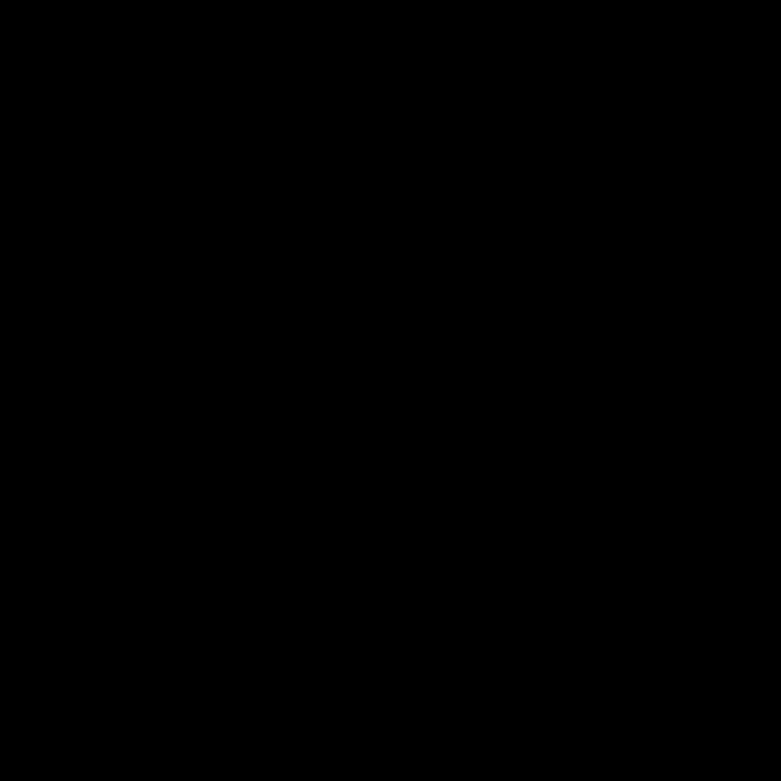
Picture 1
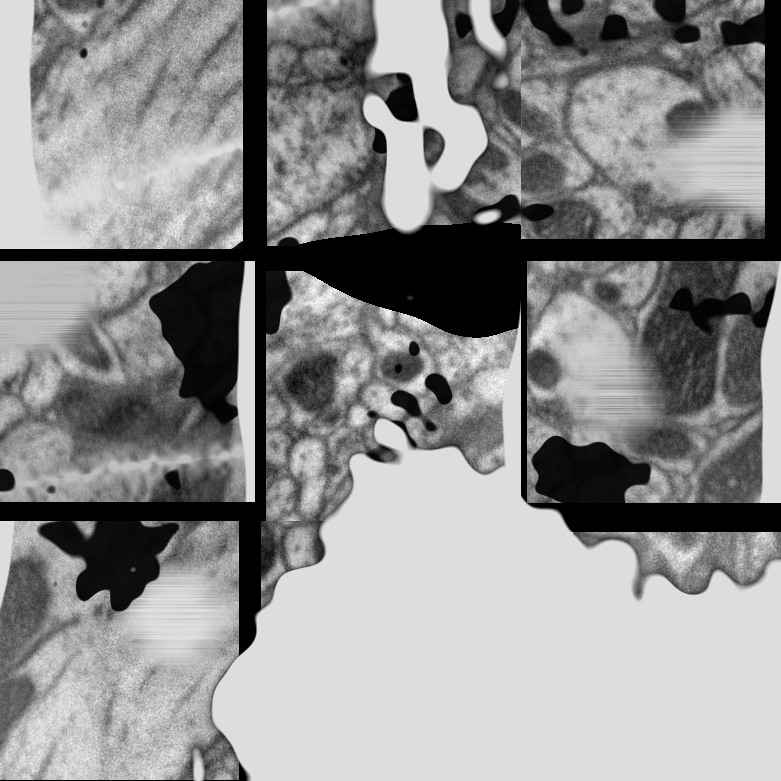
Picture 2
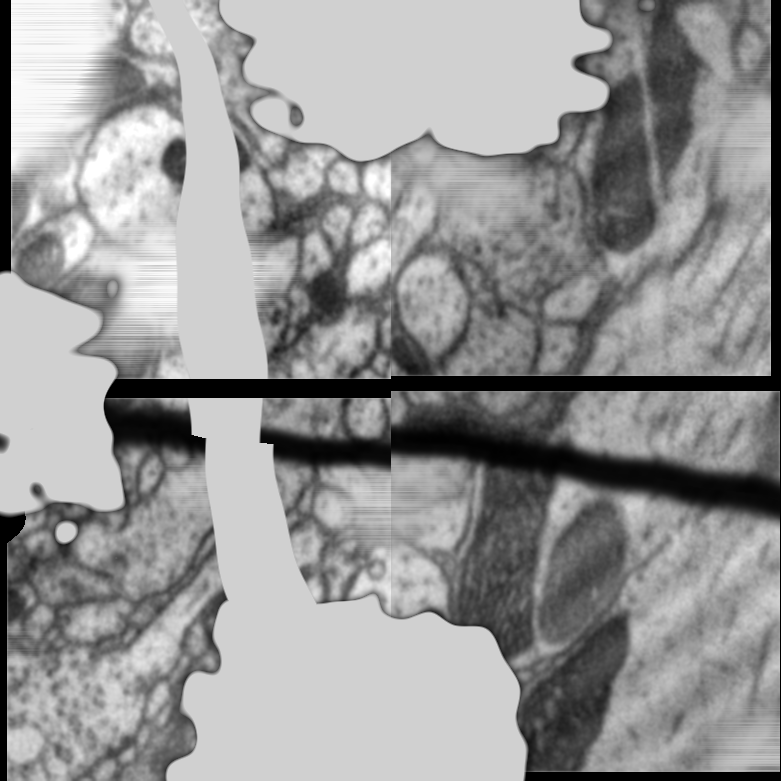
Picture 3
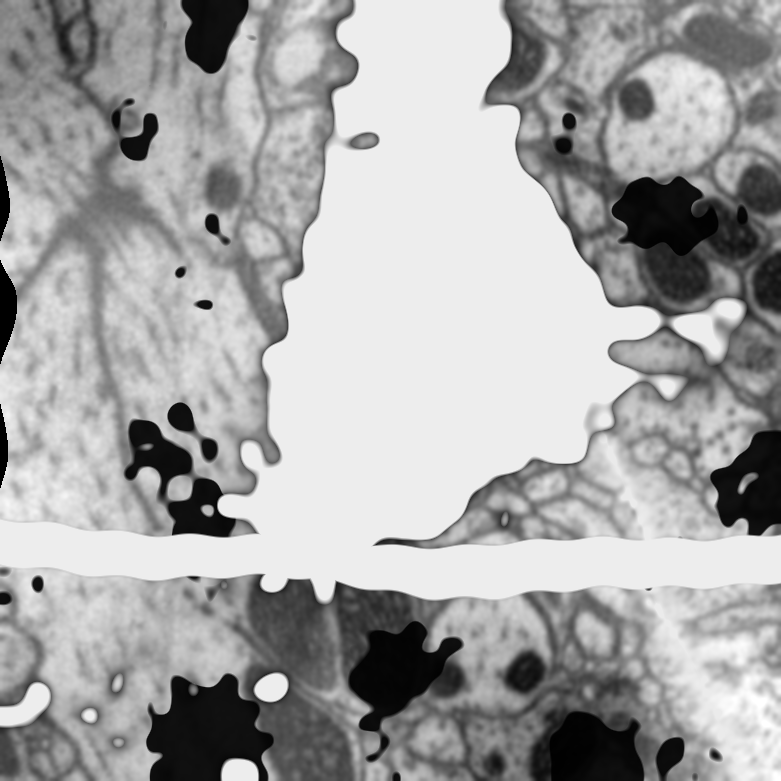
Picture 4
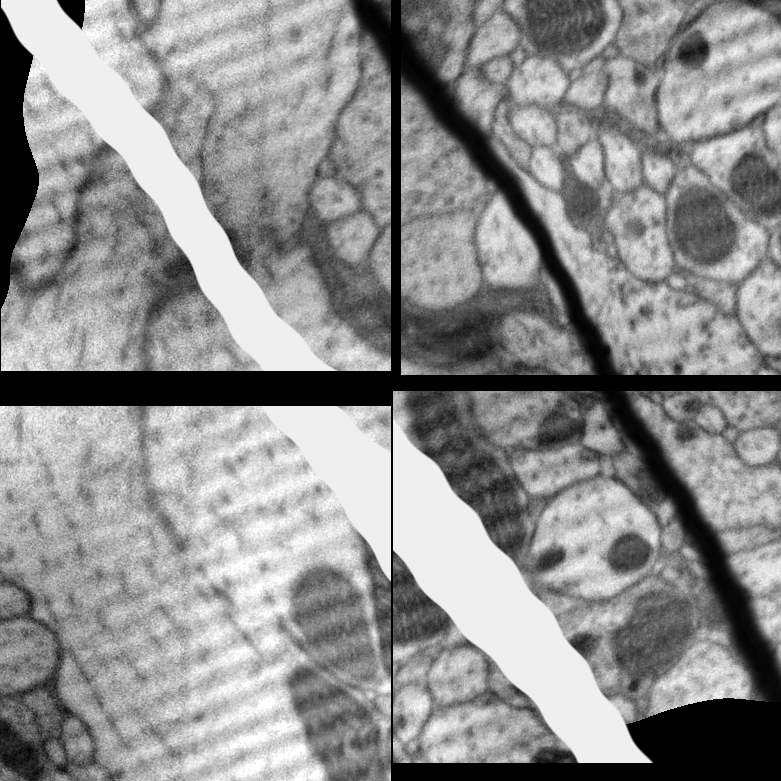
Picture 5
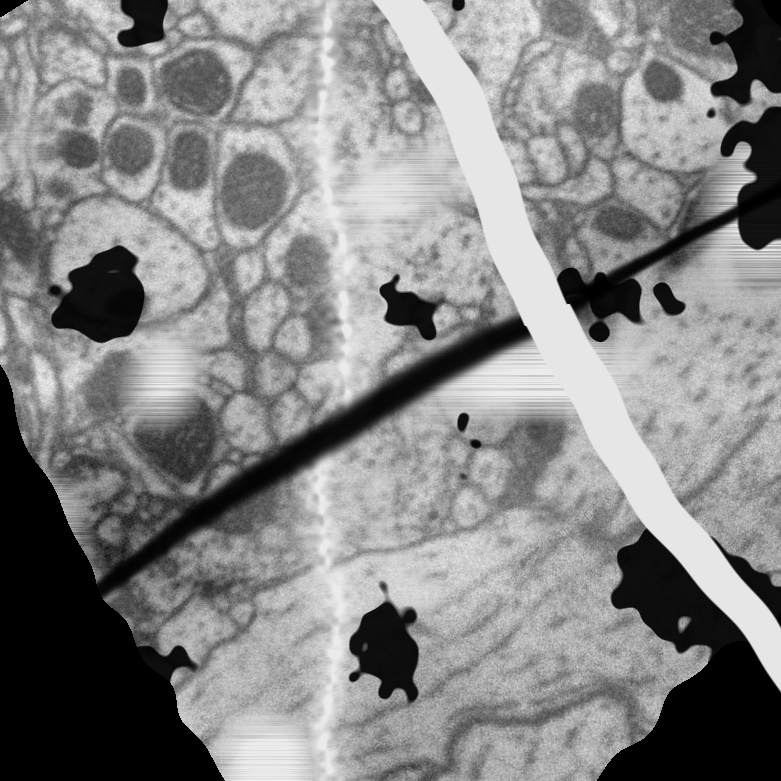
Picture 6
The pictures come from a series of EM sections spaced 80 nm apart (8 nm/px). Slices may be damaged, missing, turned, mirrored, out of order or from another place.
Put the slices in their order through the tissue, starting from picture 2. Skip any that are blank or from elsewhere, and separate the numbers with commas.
2, 3, 4, 5, 6

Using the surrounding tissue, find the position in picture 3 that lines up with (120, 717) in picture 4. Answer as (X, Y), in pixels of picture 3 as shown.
(744, 663)

